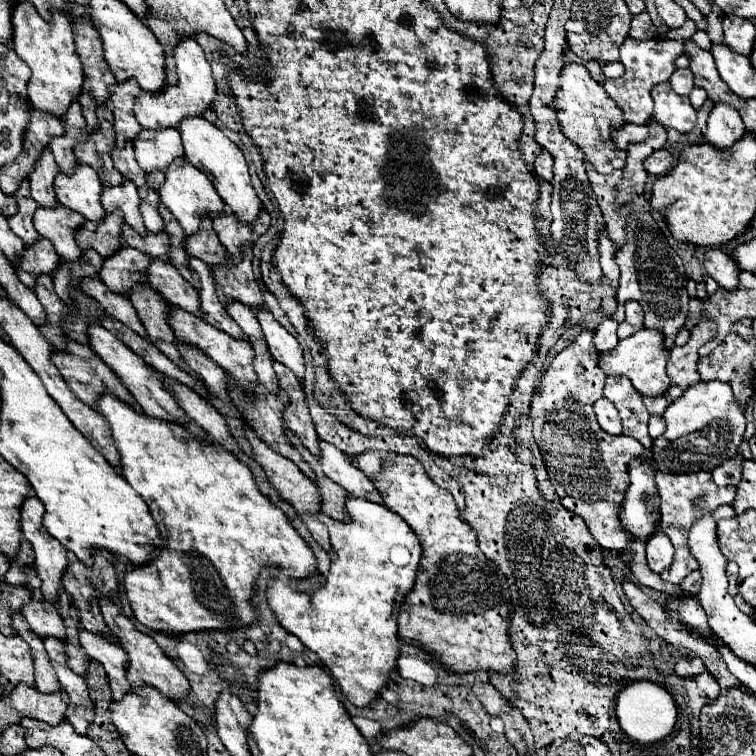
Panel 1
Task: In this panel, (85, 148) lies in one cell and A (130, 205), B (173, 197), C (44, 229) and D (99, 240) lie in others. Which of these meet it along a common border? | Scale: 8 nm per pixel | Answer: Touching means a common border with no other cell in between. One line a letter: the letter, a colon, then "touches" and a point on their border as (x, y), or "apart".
A: touches (114, 186)
B: apart
C: apart
D: apart

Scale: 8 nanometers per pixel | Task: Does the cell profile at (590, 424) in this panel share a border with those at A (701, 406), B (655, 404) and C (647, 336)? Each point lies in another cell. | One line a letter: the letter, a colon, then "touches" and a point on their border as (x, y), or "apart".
A: touches (652, 456)
B: apart
C: touches (599, 365)

